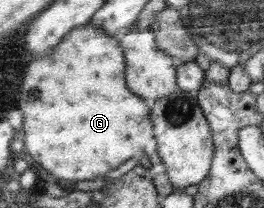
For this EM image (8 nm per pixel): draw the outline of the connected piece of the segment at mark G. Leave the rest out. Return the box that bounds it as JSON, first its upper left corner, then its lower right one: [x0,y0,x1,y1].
[20,22,157,185]

